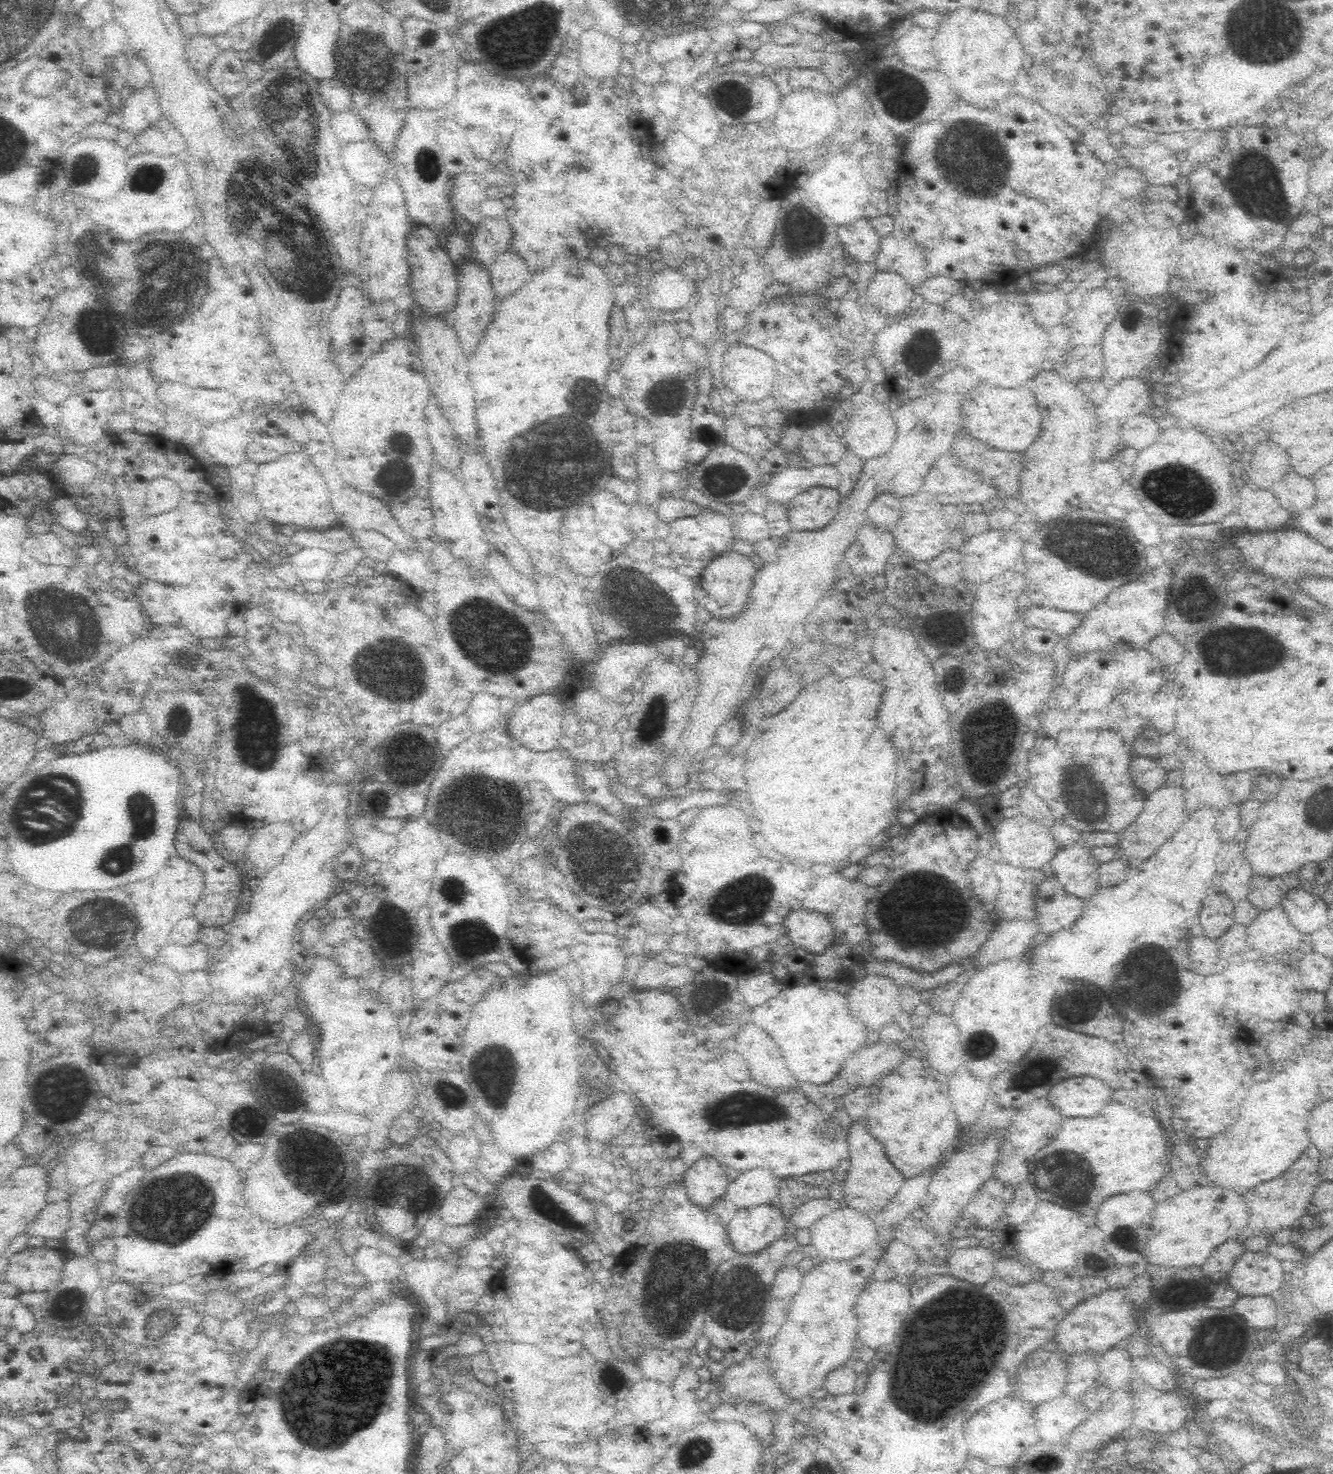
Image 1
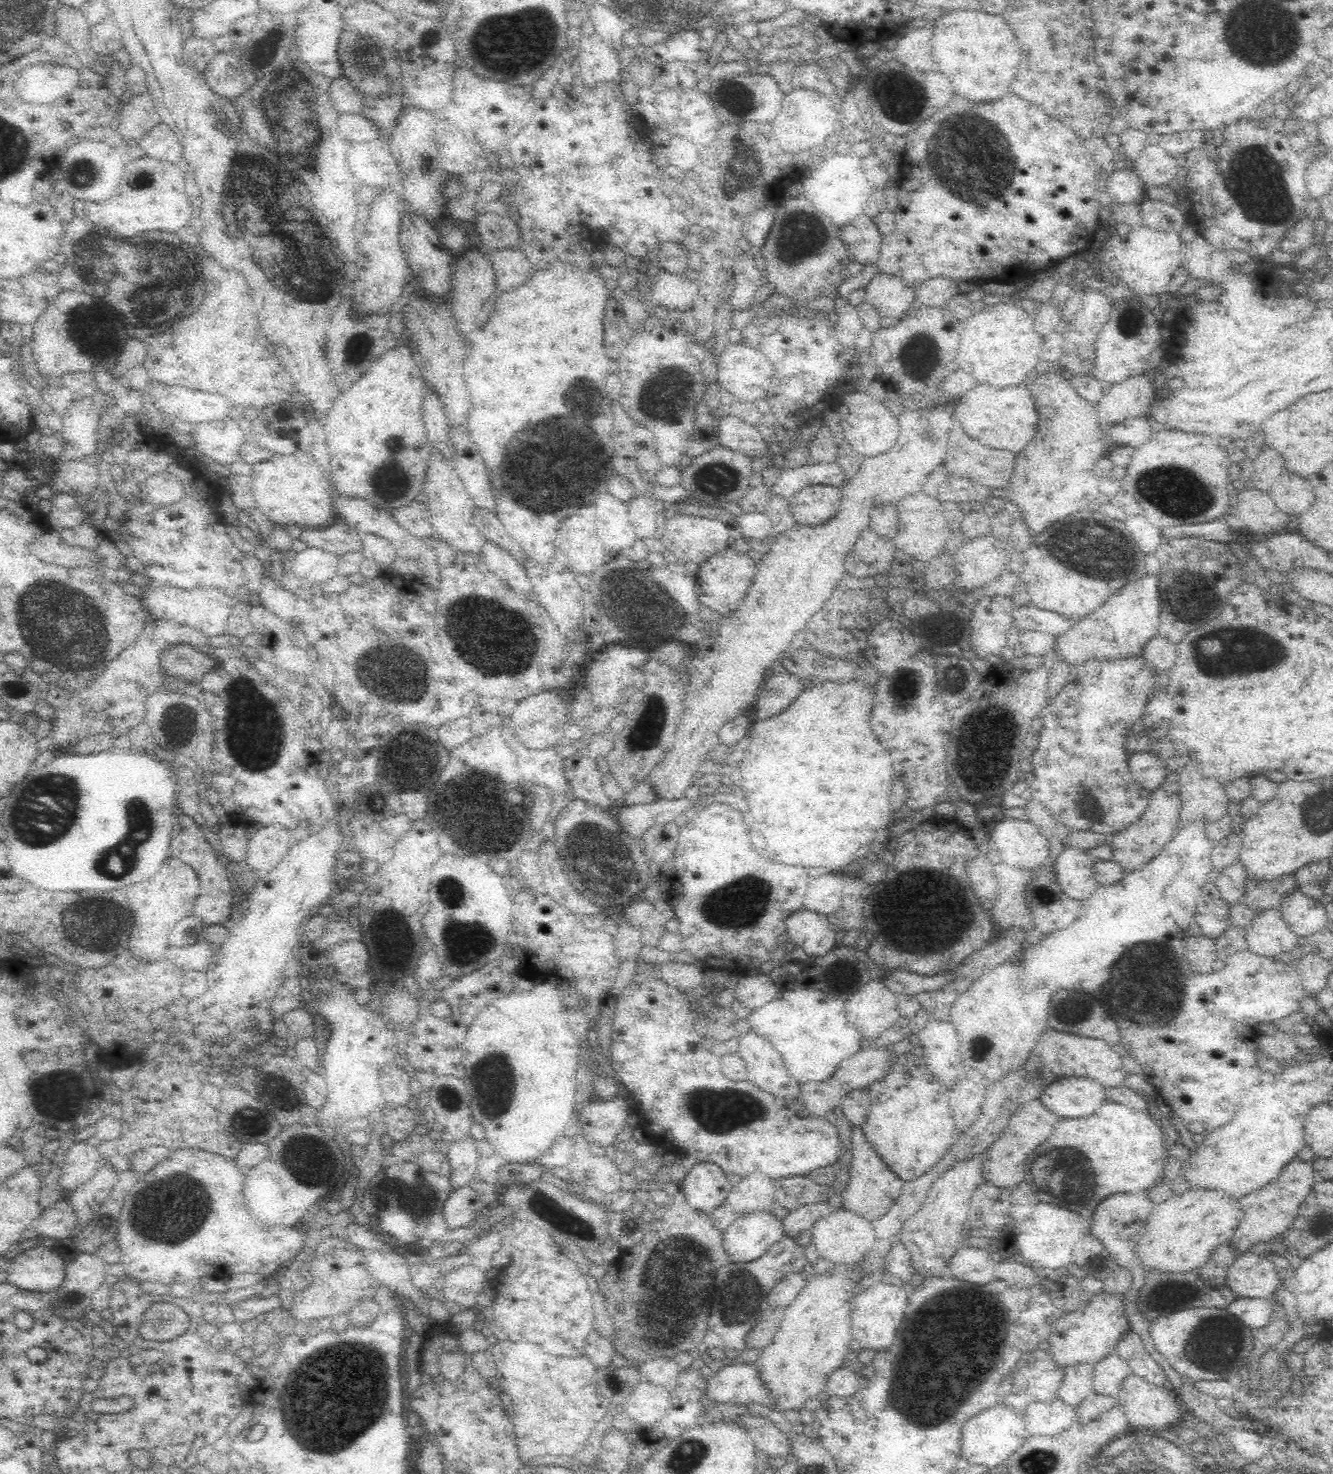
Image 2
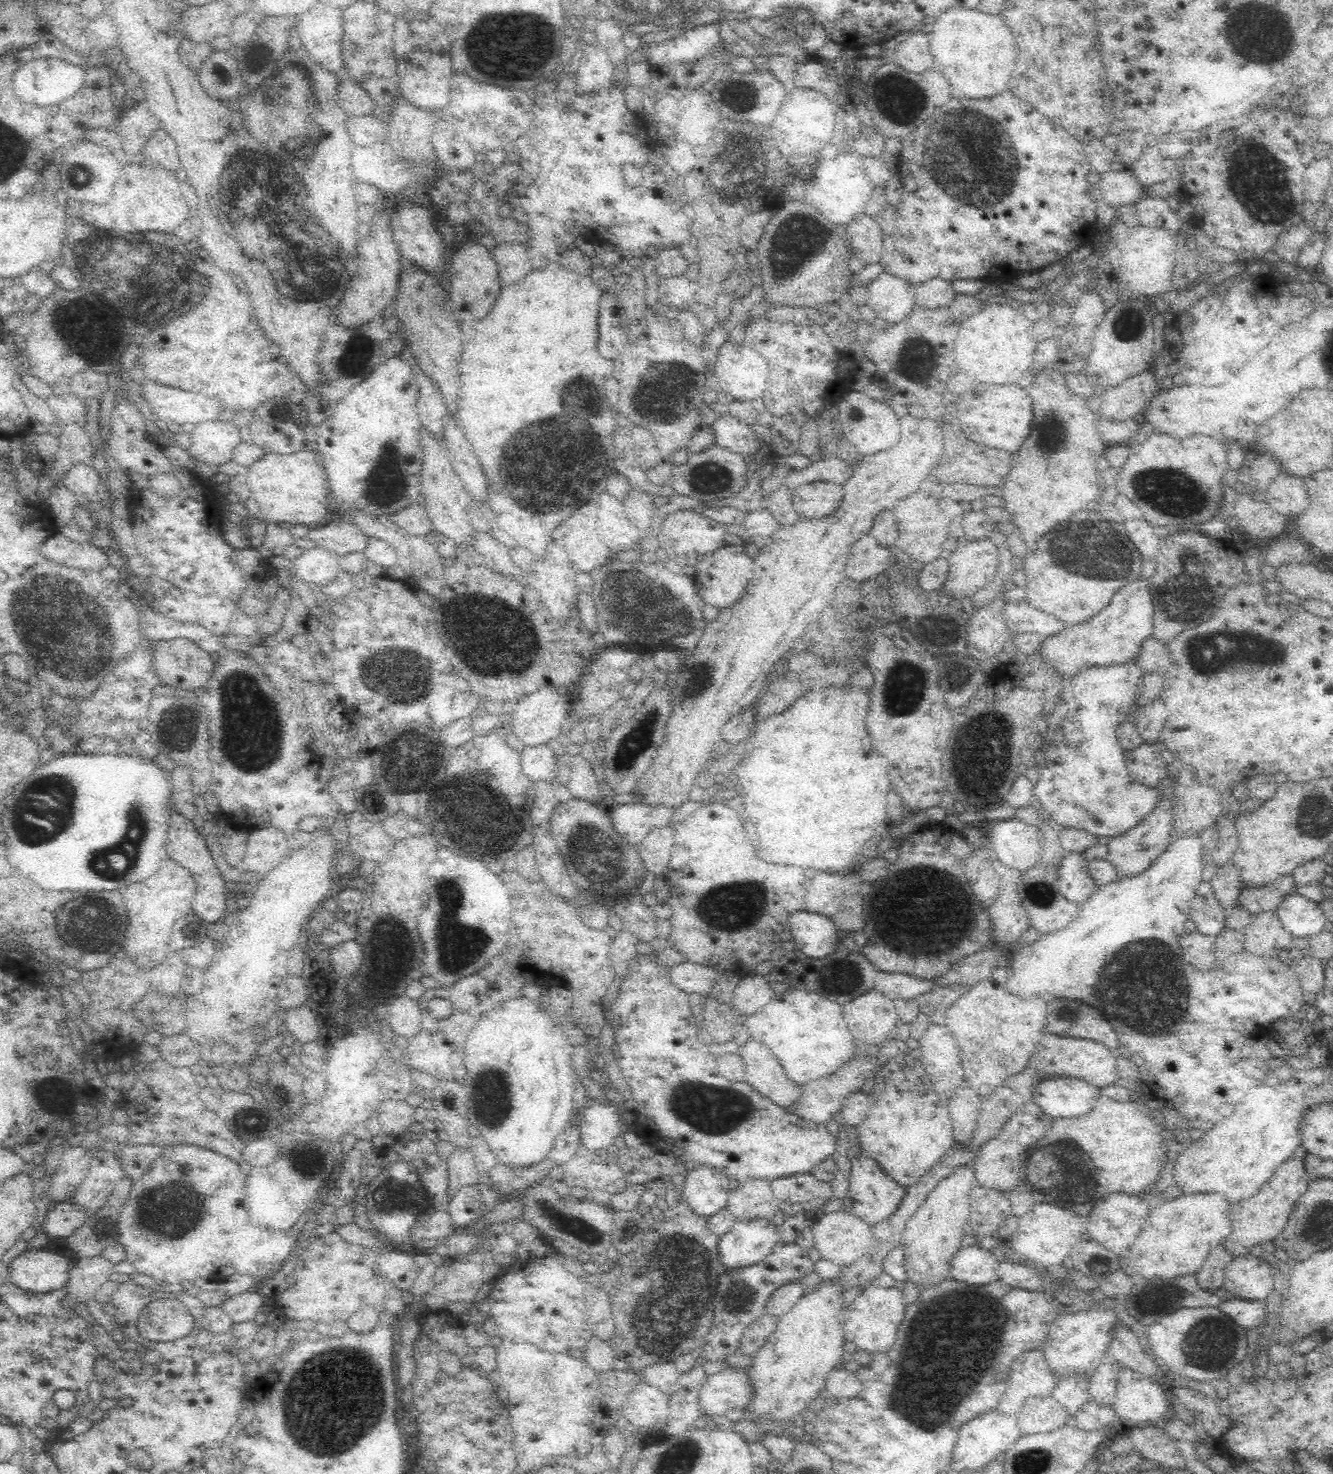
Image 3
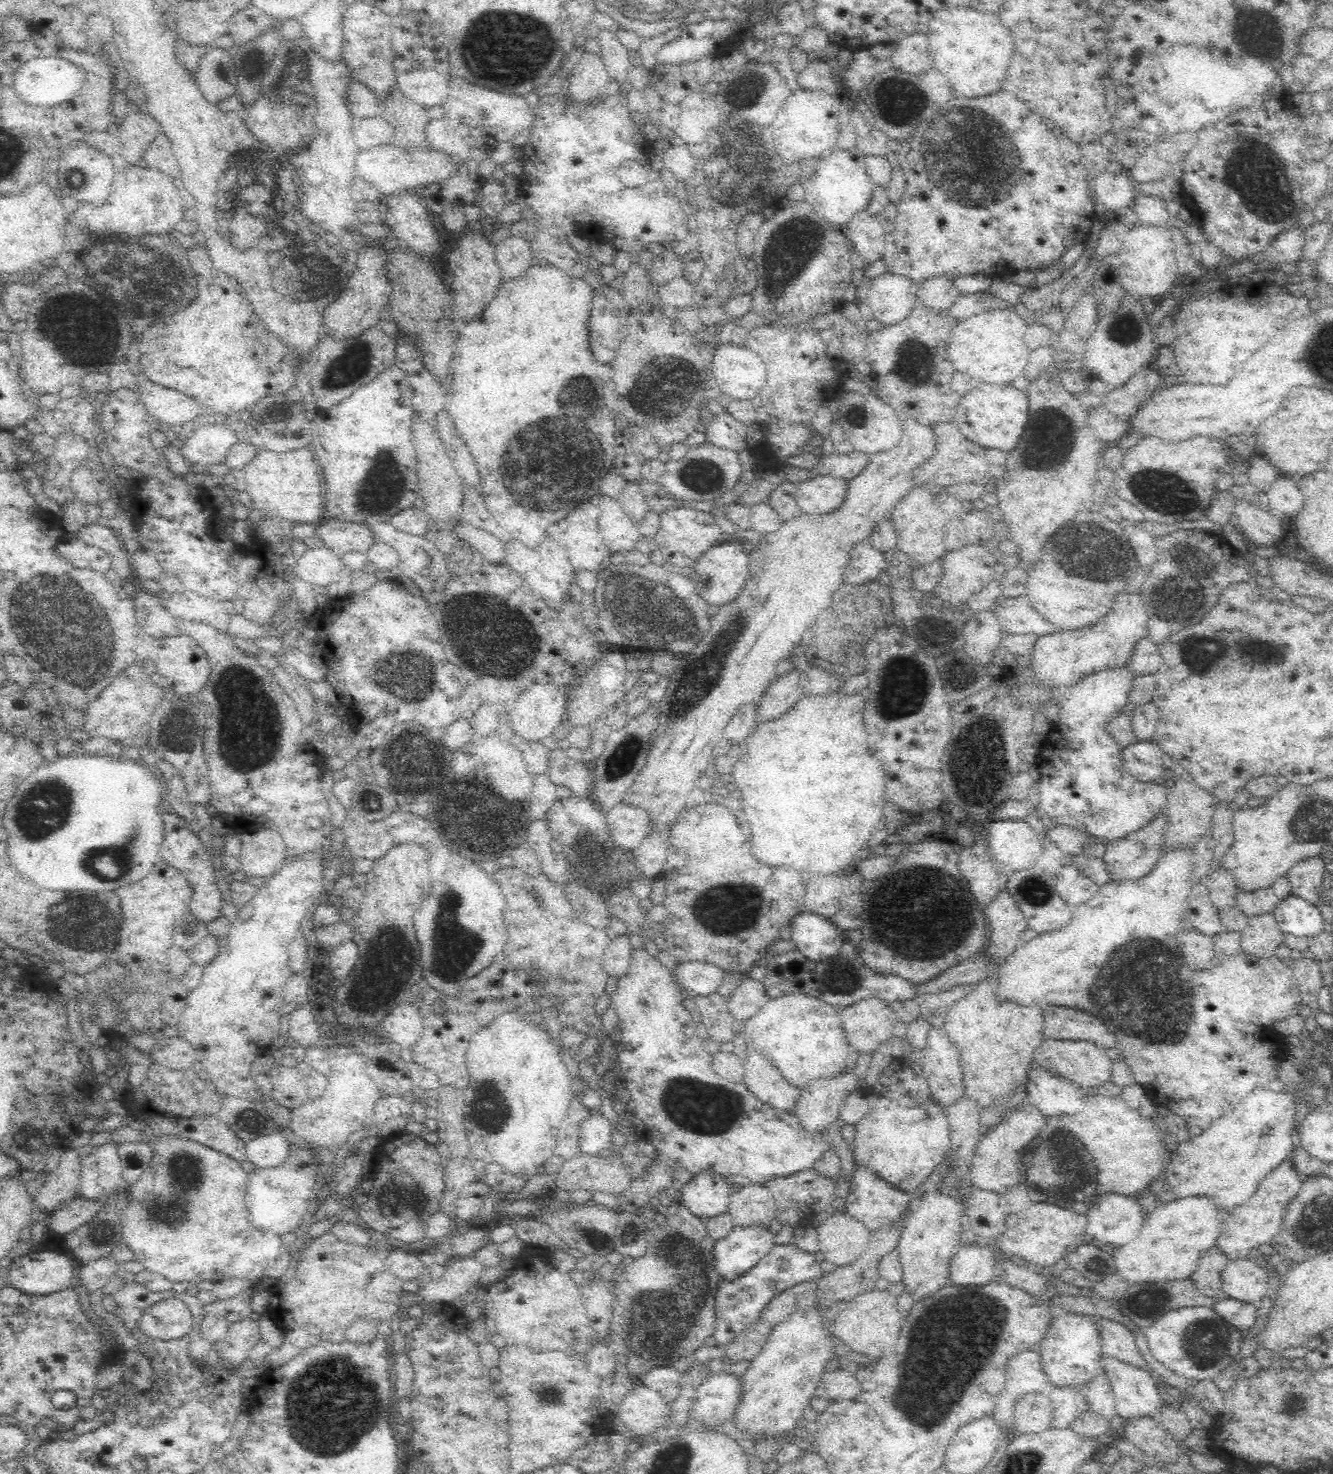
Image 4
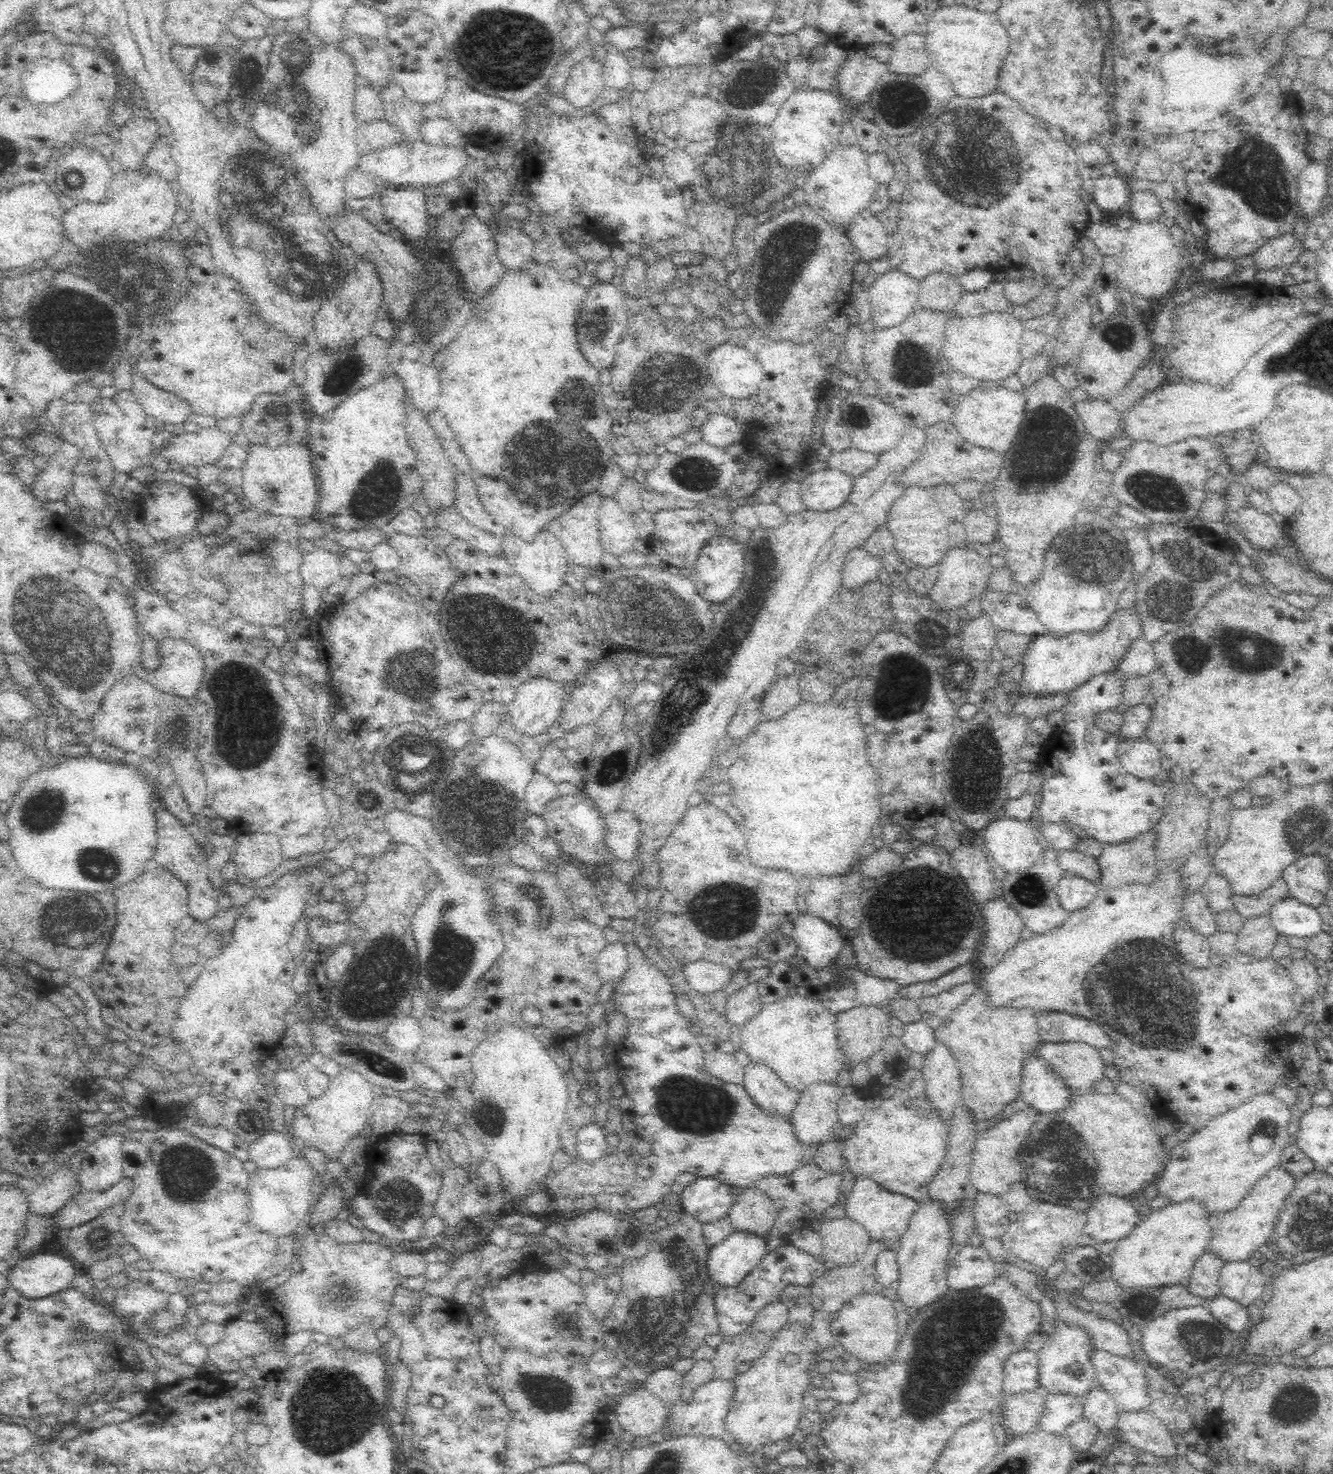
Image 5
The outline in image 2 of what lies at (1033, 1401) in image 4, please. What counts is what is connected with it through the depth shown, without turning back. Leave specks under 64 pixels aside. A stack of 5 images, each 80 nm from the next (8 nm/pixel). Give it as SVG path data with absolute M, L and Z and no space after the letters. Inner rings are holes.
M1058 1398L1052 1404L1034 1402L1028 1406L1026 1414L1028 1414L1026 1416L1028 1430L1032 1434L1042 1434L1042 1436L1056 1436L1060 1430L1064 1430L1062 1428L1064 1422L1068 1422L1070 1426L1078 1418L1076 1410Z

